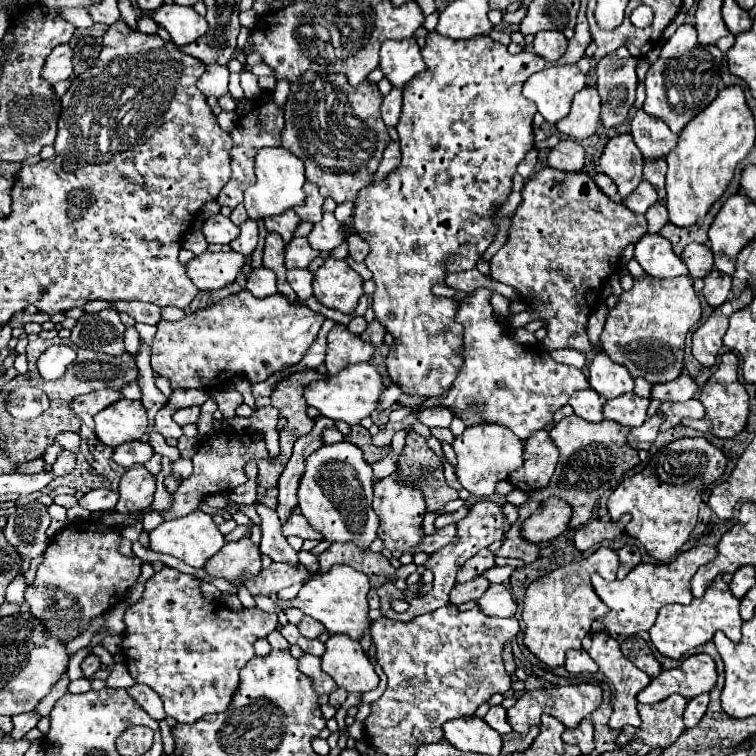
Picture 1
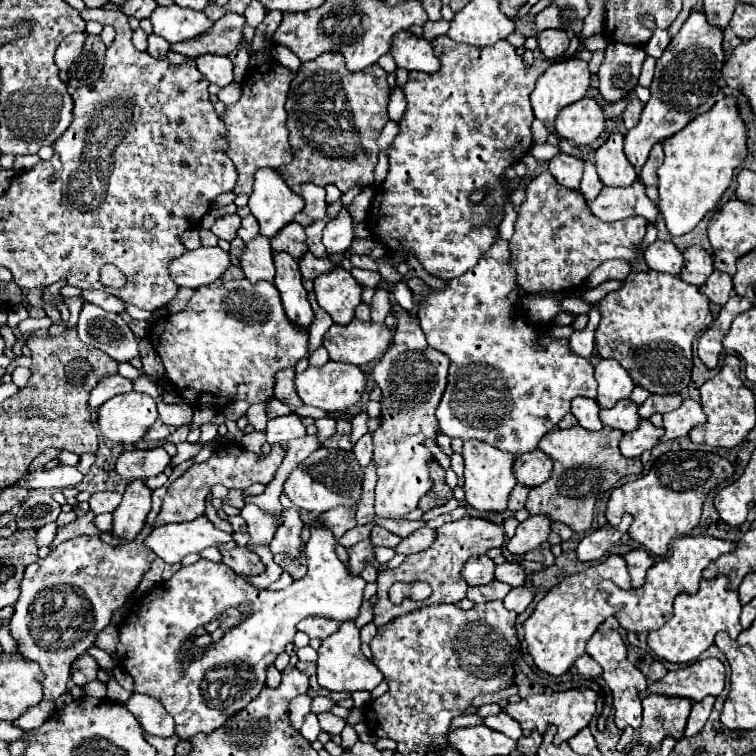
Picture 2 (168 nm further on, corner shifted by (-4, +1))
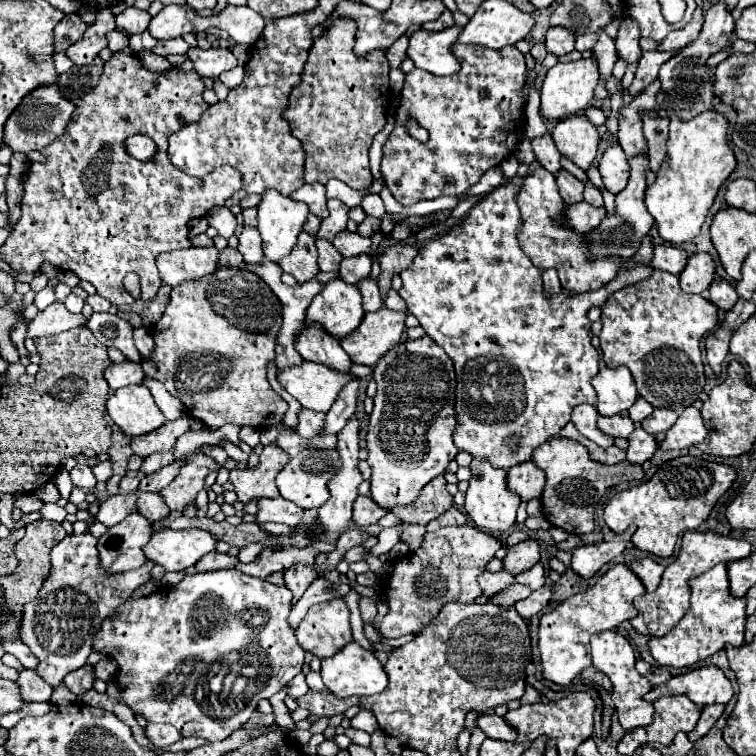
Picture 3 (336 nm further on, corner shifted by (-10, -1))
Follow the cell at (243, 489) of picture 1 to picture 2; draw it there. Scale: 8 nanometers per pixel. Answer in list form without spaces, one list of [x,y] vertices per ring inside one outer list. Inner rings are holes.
[[[246,504],[240,516],[248,524],[248,534],[250,534],[250,544],[246,546],[248,550],[252,550],[256,544],[270,544],[270,540],[274,538],[274,528],[282,524],[282,514],[262,512],[262,508],[258,508],[256,504]]]

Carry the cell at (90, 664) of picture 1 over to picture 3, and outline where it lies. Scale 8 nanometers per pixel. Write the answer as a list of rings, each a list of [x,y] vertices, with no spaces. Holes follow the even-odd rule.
[[[86,664],[78,670],[74,670],[72,674],[68,674],[68,678],[64,678],[64,684],[70,692],[74,694],[84,694],[88,690],[92,690],[92,684],[94,684],[96,676],[94,676],[94,666]]]

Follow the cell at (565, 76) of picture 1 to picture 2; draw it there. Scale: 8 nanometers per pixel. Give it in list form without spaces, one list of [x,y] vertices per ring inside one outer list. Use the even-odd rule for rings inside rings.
[[[568,58],[546,72],[536,80],[536,88],[530,96],[532,110],[538,120],[544,124],[552,124],[558,112],[584,98],[590,86],[588,64],[580,58]]]

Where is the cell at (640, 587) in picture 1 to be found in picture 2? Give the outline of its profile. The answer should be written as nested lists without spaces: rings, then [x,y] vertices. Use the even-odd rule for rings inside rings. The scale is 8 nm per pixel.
[[[680,536],[678,540],[672,542],[672,554],[668,560],[656,562],[648,574],[646,574],[646,584],[642,588],[632,588],[632,590],[620,590],[612,582],[604,580],[600,582],[598,588],[606,590],[610,594],[610,604],[612,606],[622,606],[622,610],[616,614],[618,622],[622,628],[630,632],[652,632],[664,626],[670,616],[672,616],[672,604],[674,598],[682,592],[696,592],[700,584],[702,570],[716,560],[722,554],[728,554],[736,548],[734,542],[728,540],[718,540],[712,536]]]

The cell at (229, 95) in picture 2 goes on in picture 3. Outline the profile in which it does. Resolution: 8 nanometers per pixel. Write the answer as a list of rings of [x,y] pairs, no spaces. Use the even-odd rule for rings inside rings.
[[[236,66],[236,68],[228,70],[228,72],[224,72],[224,74],[220,76],[220,82],[222,82],[228,90],[234,90],[236,86],[242,84],[242,78],[244,78],[244,68],[242,68],[242,66]]]

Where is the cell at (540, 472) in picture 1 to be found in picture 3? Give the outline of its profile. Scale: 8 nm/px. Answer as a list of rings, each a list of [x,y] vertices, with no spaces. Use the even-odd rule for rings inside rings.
[[[532,460],[512,466],[508,470],[508,488],[526,502],[532,498],[540,498],[544,484],[546,484],[546,474]]]

